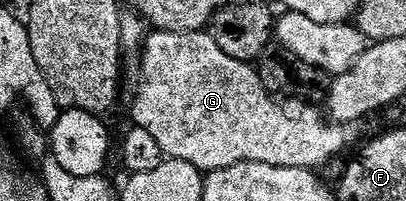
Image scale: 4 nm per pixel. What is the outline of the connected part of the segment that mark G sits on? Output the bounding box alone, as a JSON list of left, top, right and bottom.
[131,31,359,171]

